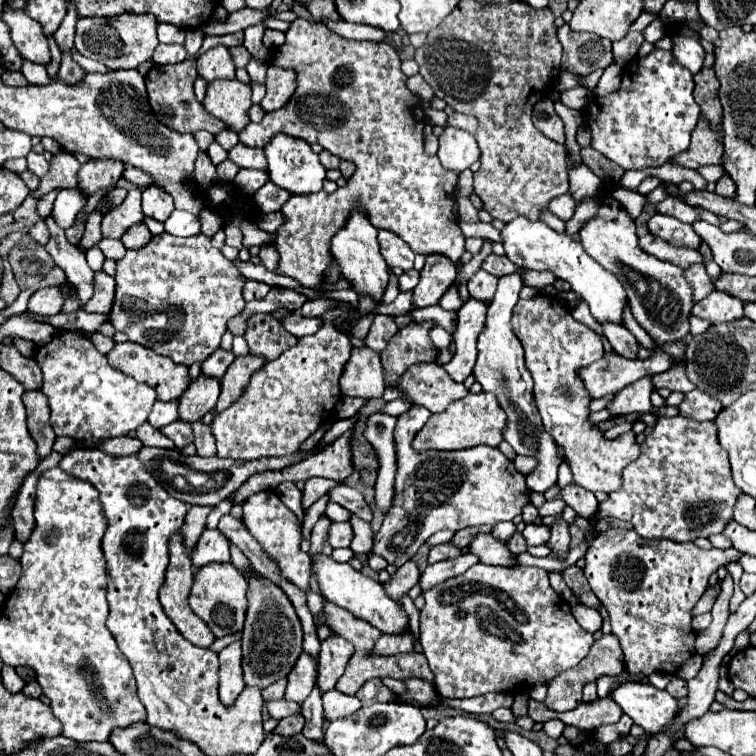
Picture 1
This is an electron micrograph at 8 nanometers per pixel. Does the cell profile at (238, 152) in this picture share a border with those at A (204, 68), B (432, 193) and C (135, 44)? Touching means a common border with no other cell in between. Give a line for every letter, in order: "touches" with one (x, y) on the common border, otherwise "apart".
A: apart
B: touches (251, 146)
C: apart

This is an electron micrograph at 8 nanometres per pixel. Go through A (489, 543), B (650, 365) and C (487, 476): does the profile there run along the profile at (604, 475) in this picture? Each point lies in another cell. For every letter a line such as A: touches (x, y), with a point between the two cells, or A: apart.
A: apart
B: touches (589, 365)
C: apart

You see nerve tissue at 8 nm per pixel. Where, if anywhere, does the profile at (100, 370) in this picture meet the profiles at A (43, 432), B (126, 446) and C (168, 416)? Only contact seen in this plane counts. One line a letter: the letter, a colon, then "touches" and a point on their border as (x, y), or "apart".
A: touches (49, 412)
B: touches (113, 437)
C: touches (150, 410)

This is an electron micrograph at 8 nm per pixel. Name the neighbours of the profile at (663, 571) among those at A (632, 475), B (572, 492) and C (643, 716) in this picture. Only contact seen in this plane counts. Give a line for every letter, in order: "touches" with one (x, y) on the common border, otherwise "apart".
A: touches (660, 539)
B: apart
C: touches (624, 683)

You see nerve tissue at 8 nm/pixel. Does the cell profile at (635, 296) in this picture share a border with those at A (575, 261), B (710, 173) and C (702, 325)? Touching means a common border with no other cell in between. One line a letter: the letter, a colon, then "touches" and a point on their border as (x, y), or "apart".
A: touches (605, 269)
B: apart
C: touches (689, 325)

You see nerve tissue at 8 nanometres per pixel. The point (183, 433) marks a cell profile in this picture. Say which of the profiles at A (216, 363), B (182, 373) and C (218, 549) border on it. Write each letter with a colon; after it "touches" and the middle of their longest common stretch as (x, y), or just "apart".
A: apart
B: apart
C: apart

